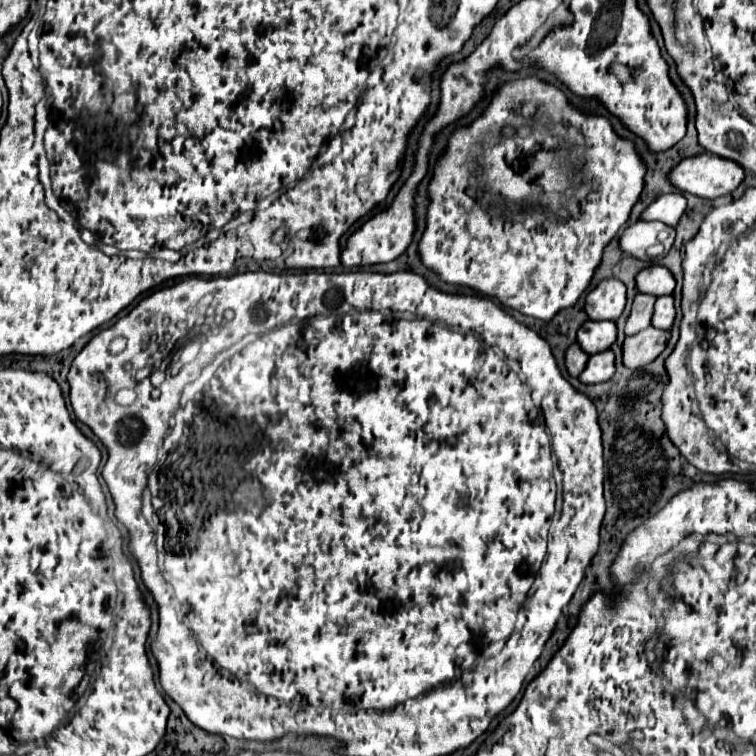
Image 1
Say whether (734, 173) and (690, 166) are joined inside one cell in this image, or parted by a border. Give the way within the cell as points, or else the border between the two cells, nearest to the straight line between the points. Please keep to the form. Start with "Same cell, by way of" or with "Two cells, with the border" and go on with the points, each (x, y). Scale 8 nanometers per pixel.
Same cell, by way of (711, 173)

